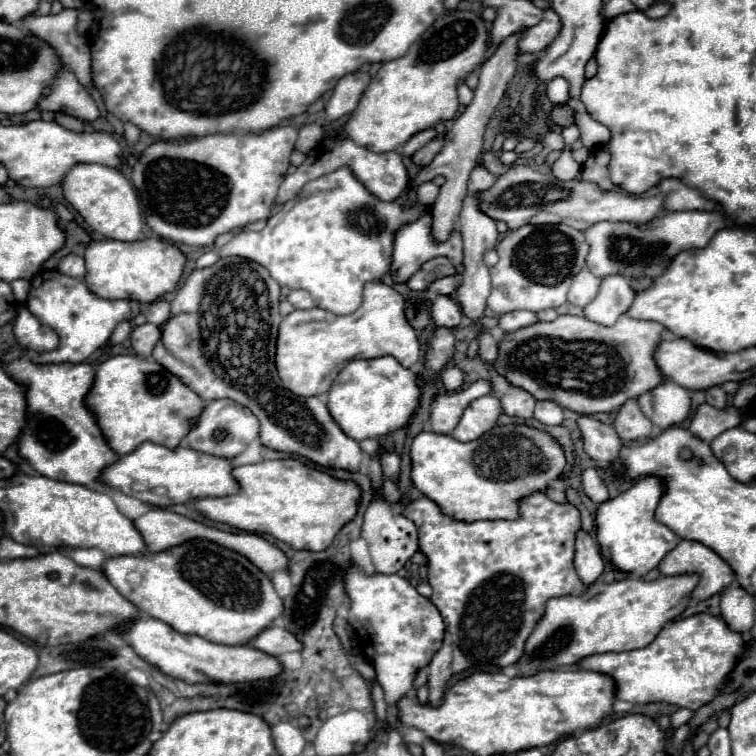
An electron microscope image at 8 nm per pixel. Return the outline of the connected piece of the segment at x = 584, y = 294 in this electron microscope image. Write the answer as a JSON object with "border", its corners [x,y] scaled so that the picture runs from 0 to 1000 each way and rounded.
{"border":[[[769,357],[758,368],[758,376],[753,381],[750,397],[755,402],[761,402],[761,405],[776,405],[790,392],[792,376],[795,376],[795,368],[792,365],[784,365],[779,357]]]}

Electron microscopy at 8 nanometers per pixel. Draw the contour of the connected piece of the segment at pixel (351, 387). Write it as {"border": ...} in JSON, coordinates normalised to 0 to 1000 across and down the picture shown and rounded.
{"border":[[[504,471],[493,476],[464,476],[435,513],[433,540],[448,566],[462,579],[478,585],[485,579],[504,579],[533,566],[554,537],[554,526],[557,516],[552,511],[552,497],[517,471]]]}

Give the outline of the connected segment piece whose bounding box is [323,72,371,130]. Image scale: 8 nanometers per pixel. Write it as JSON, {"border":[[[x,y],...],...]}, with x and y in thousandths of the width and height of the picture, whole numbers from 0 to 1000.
{"border":[[[470,95],[470,98],[454,101],[446,108],[446,114],[440,119],[440,127],[435,130],[435,135],[430,140],[427,172],[438,161],[443,161],[443,159],[448,159],[448,156],[454,156],[459,151],[464,151],[472,143],[478,127],[483,122],[483,116],[488,114],[488,106],[491,106],[491,101],[485,95]]]}

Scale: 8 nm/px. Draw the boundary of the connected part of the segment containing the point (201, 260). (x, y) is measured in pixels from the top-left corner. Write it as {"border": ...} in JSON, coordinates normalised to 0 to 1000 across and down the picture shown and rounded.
{"border":[[[274,331],[274,333],[269,333],[269,336],[261,341],[258,354],[274,354],[274,352],[282,352],[287,344],[290,344],[287,333],[284,333],[284,331]]]}

